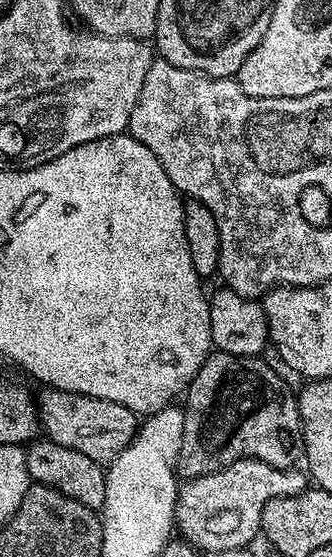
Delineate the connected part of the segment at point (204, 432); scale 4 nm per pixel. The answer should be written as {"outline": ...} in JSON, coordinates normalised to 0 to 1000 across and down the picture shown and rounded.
{"outline":[[[639,628],[605,662],[581,677],[557,704],[557,736],[551,754],[551,790],[533,846],[554,862],[590,860],[596,853],[627,853],[633,846],[657,846],[687,831],[711,831],[717,824],[783,824],[825,838],[877,842],[889,831],[916,822],[913,750],[901,747],[901,718],[880,697],[852,688],[846,677],[822,670],[801,643],[714,639],[702,634]]]}

